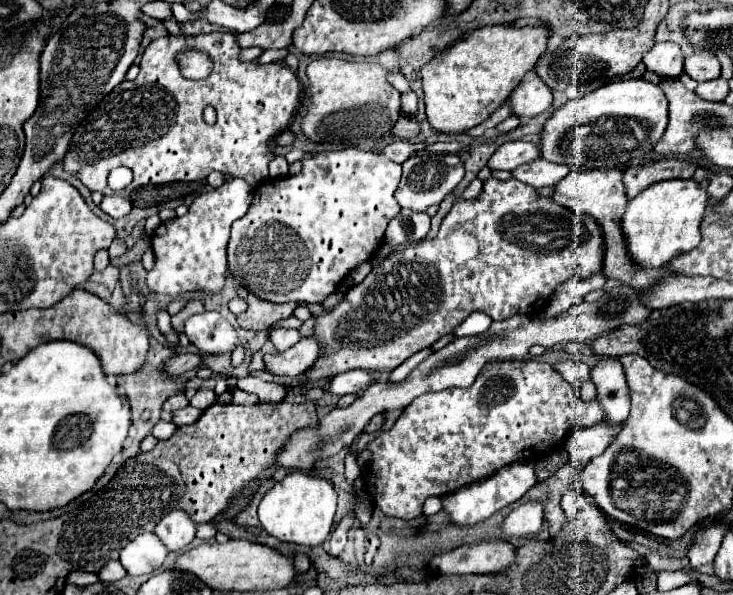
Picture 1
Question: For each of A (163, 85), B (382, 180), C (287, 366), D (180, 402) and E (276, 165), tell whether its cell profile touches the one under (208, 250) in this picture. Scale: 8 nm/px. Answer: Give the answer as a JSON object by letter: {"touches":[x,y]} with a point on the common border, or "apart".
{"A":{"touches":[244,181]},"B":{"touches":[231,227]},"C":"apart","D":"apart","E":"apart"}

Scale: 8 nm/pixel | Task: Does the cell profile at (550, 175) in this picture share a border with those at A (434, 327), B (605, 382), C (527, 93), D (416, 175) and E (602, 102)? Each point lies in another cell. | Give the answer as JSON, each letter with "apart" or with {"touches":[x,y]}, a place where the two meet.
{"A":{"touches":[525,183]},"B":"apart","C":"apart","D":"apart","E":{"touches":[557,162]}}

